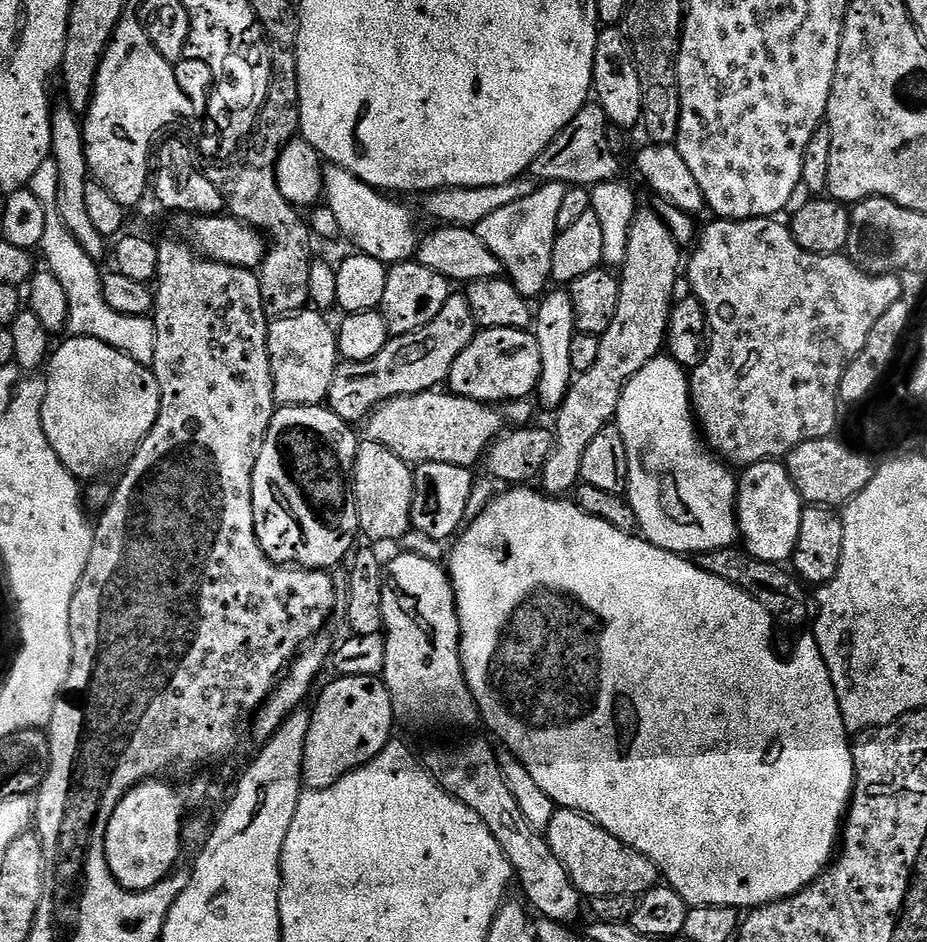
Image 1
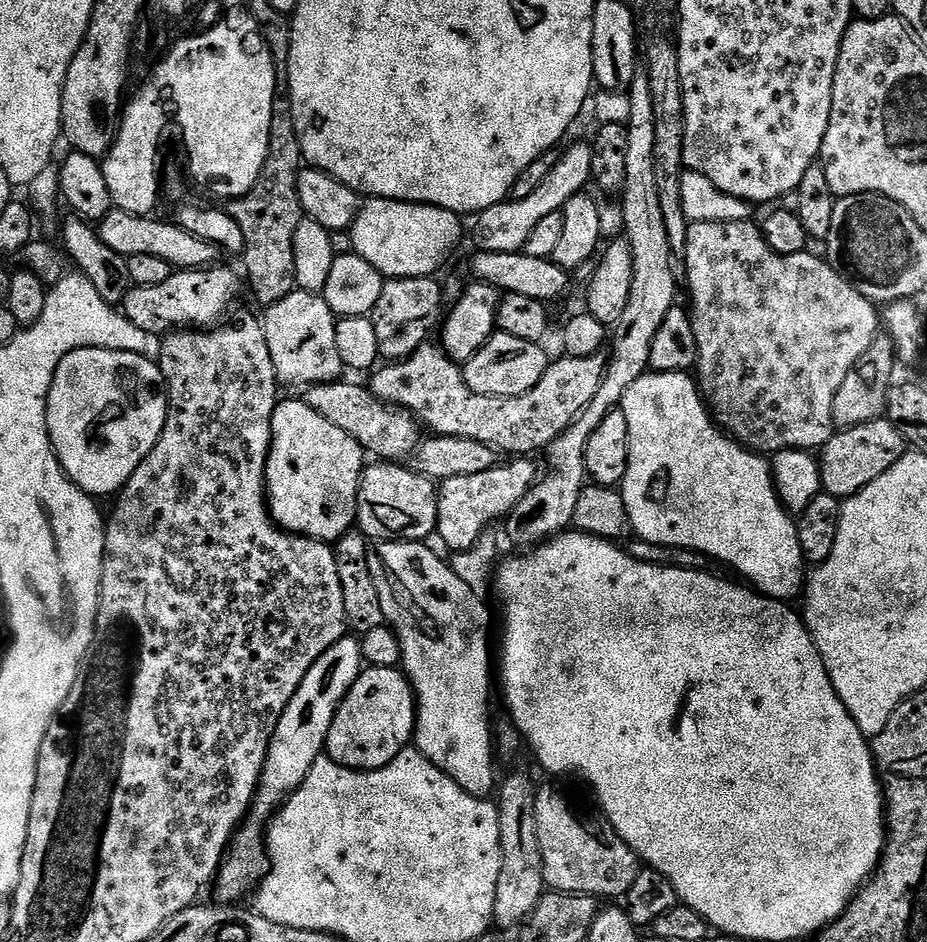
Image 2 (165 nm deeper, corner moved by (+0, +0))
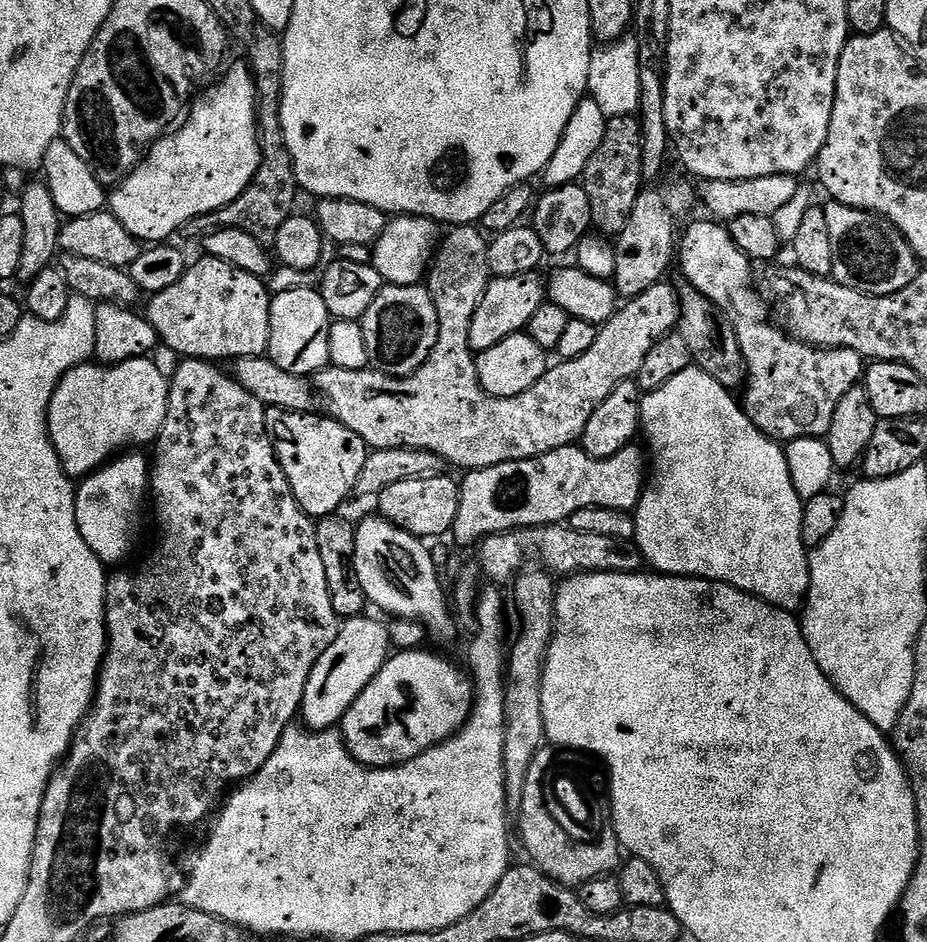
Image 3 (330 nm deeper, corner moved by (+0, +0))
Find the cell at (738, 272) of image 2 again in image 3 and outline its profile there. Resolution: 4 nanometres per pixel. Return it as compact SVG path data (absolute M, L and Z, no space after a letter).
M703 218L697 224L689 223L682 232L682 243L678 248L678 268L682 271L683 279L689 280L698 291L702 293L710 303L715 304L721 312L724 313L725 320L732 325L734 334L738 338L738 346L742 350L742 358L744 359L744 366L746 369L746 383L742 389L742 407L744 412L750 418L750 422L754 422L757 430L763 436L769 436L772 440L777 442L787 442L790 440L797 440L798 438L810 438L815 436L817 438L827 437L830 430L830 422L834 422L834 410L838 407L838 402L842 402L842 394L846 394L851 388L857 387L861 383L862 377L866 371L866 361L863 356L859 356L857 352L849 348L814 348L810 344L801 344L799 340L795 340L792 336L784 331L783 327L777 326L775 323L768 324L768 316L764 313L765 301L762 299L761 293L752 289L752 268L754 269L753 261L746 258L746 254L742 254L742 250L738 250L738 246L734 246L734 242L730 238L727 227L723 223L717 222L712 218Z

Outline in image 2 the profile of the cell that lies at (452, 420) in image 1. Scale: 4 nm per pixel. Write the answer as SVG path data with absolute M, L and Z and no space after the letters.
M341 378L331 384L314 384L303 393L302 399L310 406L310 410L318 410L326 422L334 422L338 430L346 430L354 442L364 447L369 457L380 462L400 462L411 456L417 444L422 439L422 428L415 416L406 408L400 408L396 404L387 404L385 400L379 400L371 390L360 384L347 384L347 379Z

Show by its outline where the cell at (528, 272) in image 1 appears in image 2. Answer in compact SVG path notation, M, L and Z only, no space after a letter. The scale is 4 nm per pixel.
M587 143L574 145L568 153L565 151L561 155L560 161L550 170L546 182L542 182L542 186L538 186L538 190L534 190L534 194L530 194L530 198L509 199L503 204L495 204L487 208L485 212L479 213L475 217L476 229L473 232L471 229L470 232L470 236L476 239L475 247L482 252L521 251L526 238L530 238L534 226L538 226L538 222L542 222L542 218L561 211L564 204L570 202L570 198L581 195L587 189L584 187L593 179L591 154L591 147Z

